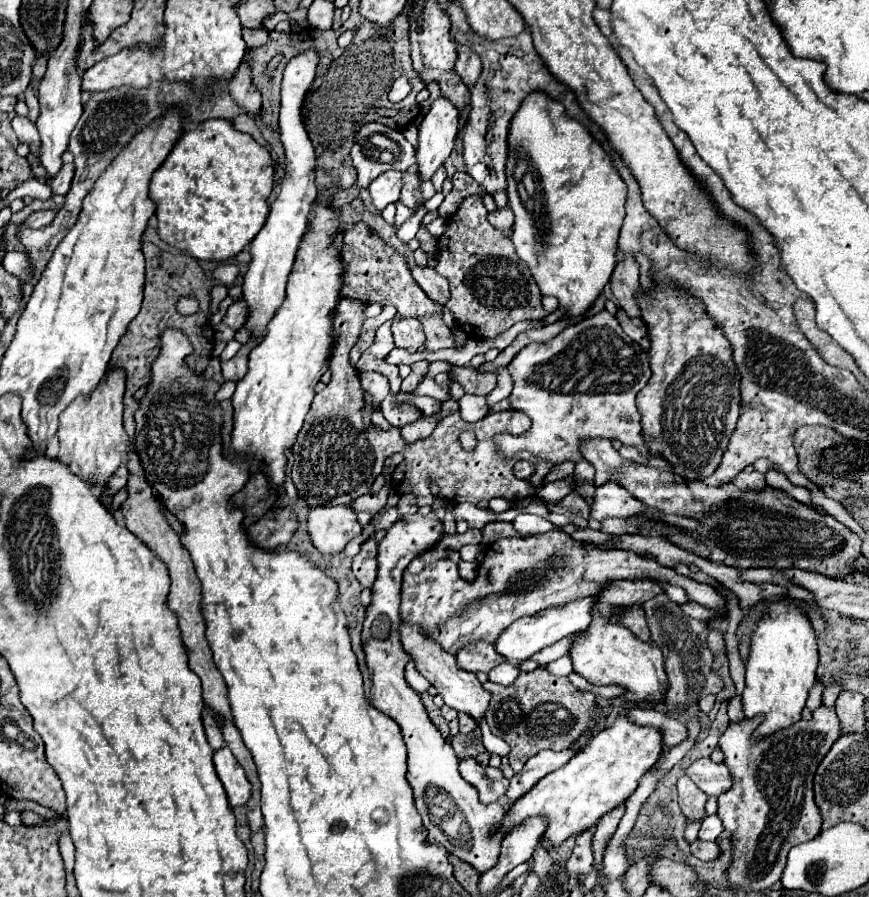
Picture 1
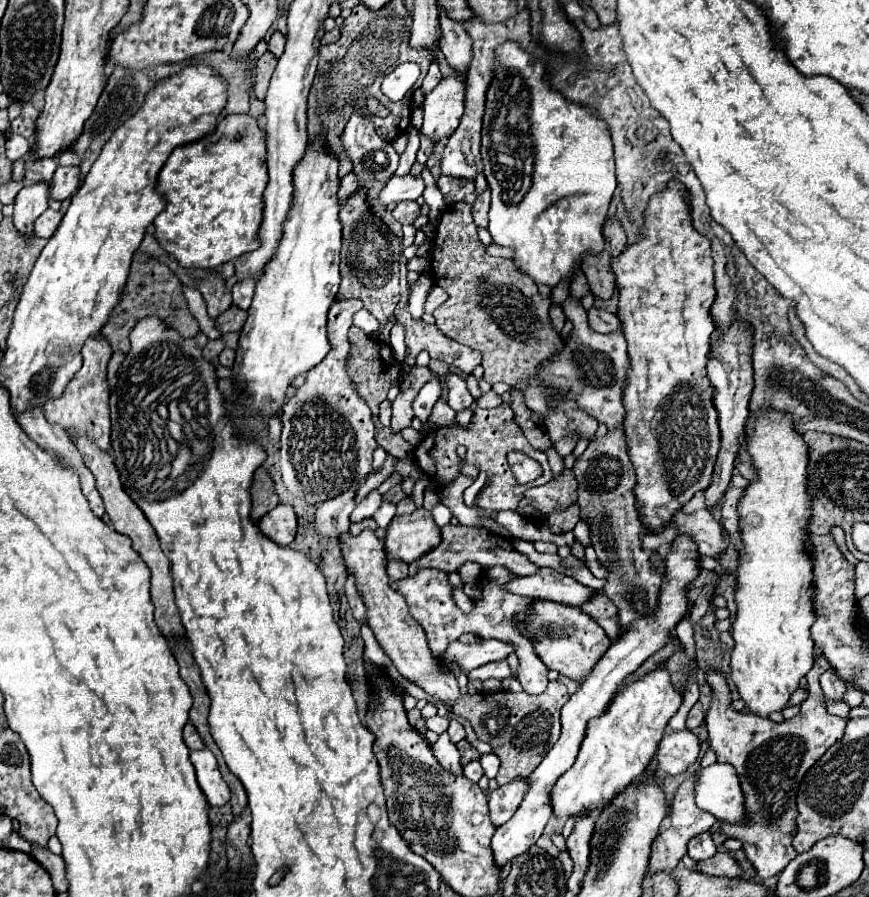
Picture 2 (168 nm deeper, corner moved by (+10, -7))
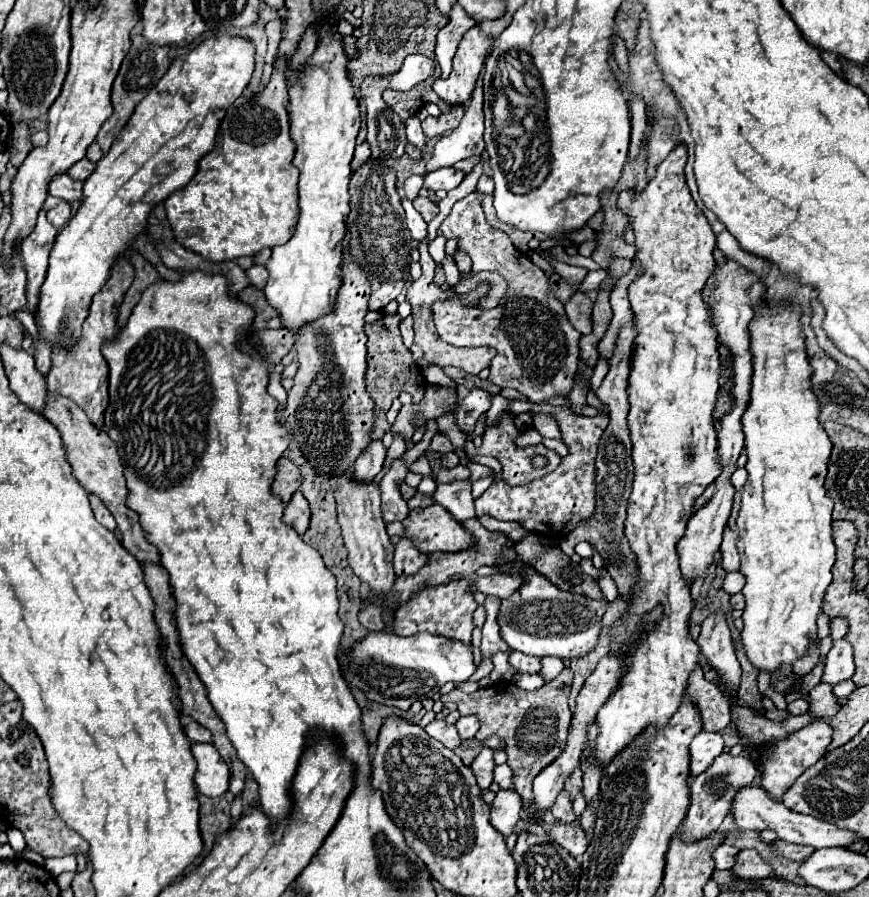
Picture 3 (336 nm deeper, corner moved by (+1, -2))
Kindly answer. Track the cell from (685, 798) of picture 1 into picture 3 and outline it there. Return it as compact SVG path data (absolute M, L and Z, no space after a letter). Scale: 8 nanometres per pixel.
M723 752L715 758L715 762L699 776L695 776L691 780L691 806L687 810L685 818L697 818L697 826L693 822L683 822L683 840L687 842L695 842L699 838L705 838L707 834L715 832L723 818L731 812L731 804L735 794L745 788L745 786L753 786L755 784L755 776L757 776L757 768L755 764L747 758L747 756L731 756L729 752Z

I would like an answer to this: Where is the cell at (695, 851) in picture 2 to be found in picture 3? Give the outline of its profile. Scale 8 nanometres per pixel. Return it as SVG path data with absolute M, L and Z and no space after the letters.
M723 844L723 846L717 846L715 854L713 854L713 860L715 860L715 868L717 870L731 870L735 866L735 858L737 858L737 848L735 846L729 846L729 844Z

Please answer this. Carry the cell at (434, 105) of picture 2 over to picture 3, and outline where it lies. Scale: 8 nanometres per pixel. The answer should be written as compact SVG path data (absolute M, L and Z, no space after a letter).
M475 24L471 30L465 32L453 56L453 70L449 78L447 80L437 78L433 82L433 90L441 100L445 100L451 106L457 106L457 104L465 104L471 98L477 76L483 68L491 44L493 38L481 34L479 24Z

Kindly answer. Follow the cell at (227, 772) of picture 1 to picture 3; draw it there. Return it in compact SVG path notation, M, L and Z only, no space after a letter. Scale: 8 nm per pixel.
M191 742L191 754L197 762L193 776L197 792L205 796L221 796L229 788L229 768L213 744Z

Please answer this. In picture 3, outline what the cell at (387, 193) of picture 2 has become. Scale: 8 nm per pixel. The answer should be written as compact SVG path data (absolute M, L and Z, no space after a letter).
M439 168L431 174L425 174L425 188L427 190L453 190L461 184L461 180L465 178L465 172L455 170L455 168Z

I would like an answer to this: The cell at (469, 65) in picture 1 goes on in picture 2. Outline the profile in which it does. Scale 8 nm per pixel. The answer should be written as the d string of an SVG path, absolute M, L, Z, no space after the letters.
M440 9L440 19L442 19L442 43L440 43L440 51L444 53L448 65L454 71L466 73L468 63L472 59L472 39L468 37L464 25L458 23L458 21L448 19L442 9Z

